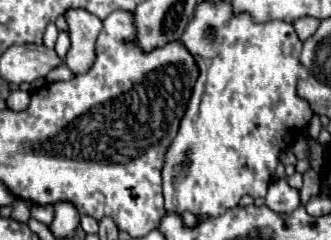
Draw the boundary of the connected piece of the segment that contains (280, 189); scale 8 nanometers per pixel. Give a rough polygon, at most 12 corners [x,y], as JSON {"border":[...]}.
{"border":[[273,180],[265,204],[273,212],[293,212],[299,192],[287,180]]}

